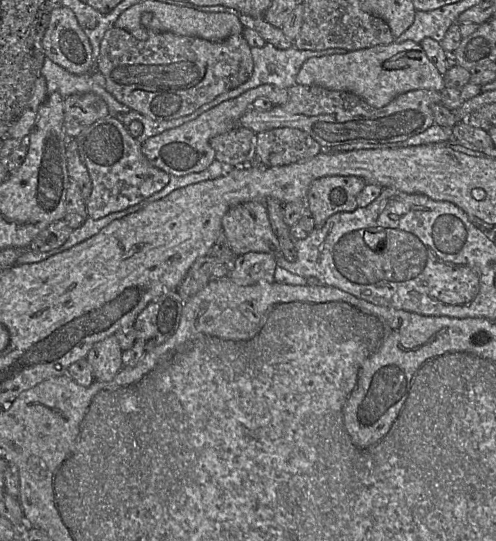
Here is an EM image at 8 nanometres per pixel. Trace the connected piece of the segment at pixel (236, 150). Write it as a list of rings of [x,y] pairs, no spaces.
[[[236,127],[210,140],[215,158],[227,168],[249,165],[254,160],[256,133]]]

